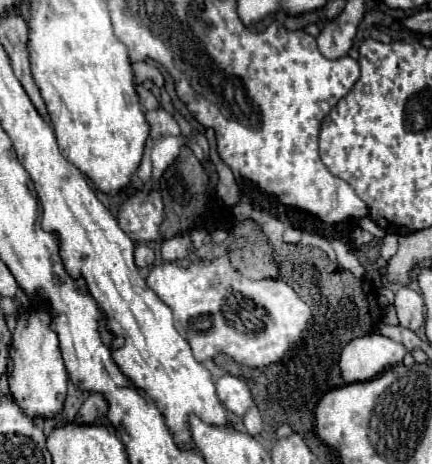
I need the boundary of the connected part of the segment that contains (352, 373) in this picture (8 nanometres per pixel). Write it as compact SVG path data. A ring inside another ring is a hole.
M367 334L355 338L341 350L341 376L347 384L371 380L377 374L381 374L383 368L401 364L405 352L407 350L403 344L381 334Z

